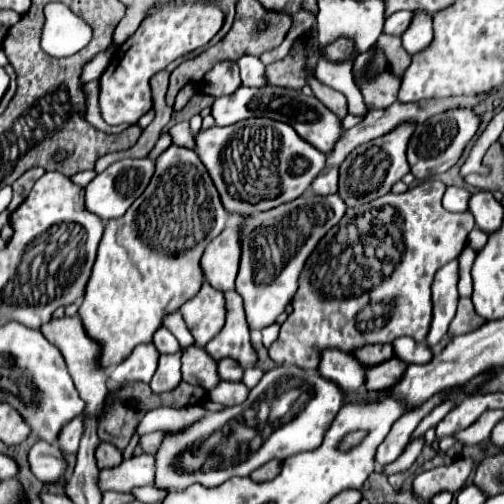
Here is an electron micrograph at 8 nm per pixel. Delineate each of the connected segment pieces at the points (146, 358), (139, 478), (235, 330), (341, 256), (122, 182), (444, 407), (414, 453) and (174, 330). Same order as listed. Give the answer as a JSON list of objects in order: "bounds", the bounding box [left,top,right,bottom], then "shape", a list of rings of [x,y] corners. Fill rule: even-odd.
[{"bounds":[109,344,159,386],"shape":[[[139,344],[127,360],[123,360],[119,366],[109,370],[109,386],[121,386],[125,382],[151,382],[155,370],[157,370],[159,352],[153,344]]]},{"bounds":[97,454,155,492],"shape":[[[139,454],[129,460],[123,460],[111,470],[99,470],[97,486],[99,490],[117,490],[129,492],[135,486],[147,486],[153,482],[155,460],[153,454]]]},{"bounds":[205,290,257,368],"shape":[[[237,290],[223,292],[227,320],[223,330],[205,346],[207,354],[213,360],[221,360],[225,356],[237,360],[243,368],[249,368],[257,362],[257,352],[249,342],[249,326],[245,320],[243,298],[239,298]]]},{"bounds":[269,180,475,370],"shape":[[[425,180],[413,188],[409,188],[407,192],[403,194],[385,194],[383,198],[375,198],[375,202],[369,202],[367,206],[359,206],[359,208],[371,208],[369,210],[369,218],[367,218],[367,212],[361,212],[361,220],[367,220],[363,226],[357,226],[357,220],[355,220],[355,208],[349,208],[345,212],[345,216],[341,218],[339,224],[333,226],[333,230],[329,230],[325,236],[323,236],[323,242],[319,242],[319,246],[311,252],[311,258],[307,258],[305,266],[303,266],[303,276],[299,276],[299,288],[295,292],[295,298],[291,300],[291,306],[293,306],[293,312],[287,316],[287,320],[281,324],[281,332],[279,332],[279,338],[271,344],[269,348],[269,356],[275,364],[279,366],[299,366],[299,368],[305,368],[305,370],[317,370],[319,366],[319,356],[321,356],[321,350],[325,348],[337,348],[337,350],[343,350],[343,352],[353,352],[355,348],[359,346],[365,346],[365,344],[391,344],[395,338],[399,336],[409,336],[413,338],[415,342],[423,342],[427,332],[429,332],[429,324],[431,324],[431,314],[433,314],[433,304],[431,304],[431,284],[433,284],[433,276],[435,272],[445,266],[447,262],[455,260],[459,256],[459,252],[467,246],[467,234],[475,228],[475,218],[471,212],[465,212],[465,214],[453,214],[449,210],[445,210],[441,206],[441,196],[445,192],[445,184],[439,182],[439,180]],[[355,252],[363,252],[367,254],[365,262],[355,262],[355,258],[351,258],[349,254],[355,254]],[[371,272],[381,272],[381,280],[371,286]]]},{"bounds":[85,158,155,220],"shape":[[[149,158],[141,160],[119,160],[111,164],[107,170],[97,174],[87,186],[85,186],[85,208],[93,214],[97,214],[101,220],[119,218],[127,212],[127,208],[133,204],[133,200],[145,190],[147,182],[151,180],[155,170],[155,162]]]},{"bounds":[413,402,455,438],"shape":[[[443,402],[443,404],[439,404],[429,416],[425,416],[423,420],[421,420],[421,424],[417,426],[417,430],[413,432],[413,438],[419,438],[419,436],[423,436],[429,428],[433,428],[433,426],[437,426],[437,422],[451,410],[455,406],[455,402]]]},{"bounds":[383,437,424,476],"shape":[[[424,437],[412,441],[397,460],[383,468],[383,474],[390,476],[407,470],[420,455],[424,444]]]},{"bounds":[163,312,193,346],"shape":[[[179,312],[169,314],[169,316],[163,320],[163,326],[169,328],[169,332],[179,340],[181,346],[191,346],[191,344],[193,344],[191,332],[187,330],[187,324],[183,322],[183,316],[181,316]]]}]

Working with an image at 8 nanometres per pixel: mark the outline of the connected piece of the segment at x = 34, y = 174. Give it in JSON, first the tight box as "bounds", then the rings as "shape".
{"bounds":[9,168,45,212],"shape":[[[31,168],[31,170],[27,170],[27,174],[19,176],[17,182],[13,182],[13,200],[11,200],[11,204],[9,204],[9,212],[13,212],[13,210],[29,196],[33,184],[35,184],[43,174],[45,174],[43,168]]]}

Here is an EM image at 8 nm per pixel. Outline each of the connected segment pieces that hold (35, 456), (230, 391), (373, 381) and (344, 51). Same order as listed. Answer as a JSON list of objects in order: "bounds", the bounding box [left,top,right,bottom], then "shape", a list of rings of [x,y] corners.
[{"bounds":[27,440,67,482],"shape":[[[43,440],[31,446],[31,450],[27,452],[27,458],[29,458],[31,472],[43,482],[59,480],[67,468],[63,452],[57,446],[51,446],[49,442],[43,442]]]},{"bounds":[209,380,249,406],"shape":[[[221,380],[219,386],[215,386],[215,390],[209,392],[209,398],[223,406],[237,406],[247,398],[247,394],[249,394],[249,388],[245,384]]]},{"bounds":[365,358,407,390],"shape":[[[389,358],[387,362],[381,362],[379,366],[371,366],[371,368],[367,368],[365,388],[367,390],[385,390],[385,388],[393,386],[395,382],[399,382],[405,368],[407,368],[407,364],[401,362],[399,358]]]},{"bounds":[325,40,351,62],"shape":[[[337,40],[337,42],[333,42],[331,46],[327,46],[325,48],[325,54],[327,54],[327,58],[331,58],[333,62],[339,62],[339,60],[345,60],[349,54],[351,54],[351,42],[347,42],[347,40]]]}]

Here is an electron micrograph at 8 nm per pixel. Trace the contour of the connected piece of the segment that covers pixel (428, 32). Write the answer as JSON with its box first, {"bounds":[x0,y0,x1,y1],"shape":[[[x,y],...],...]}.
{"bounds":[403,10,433,54],"shape":[[[413,10],[413,18],[409,28],[403,32],[403,48],[409,54],[415,54],[423,50],[433,40],[433,28],[431,28],[431,16],[423,10]]]}

